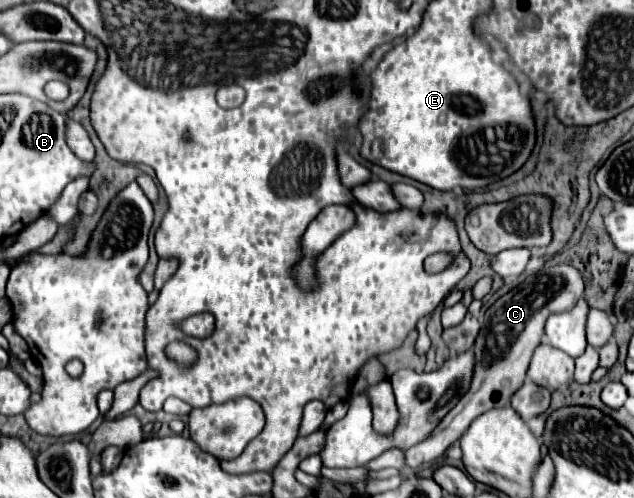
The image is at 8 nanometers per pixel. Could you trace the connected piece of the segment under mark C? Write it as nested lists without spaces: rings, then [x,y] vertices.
[[[568,264],[558,266],[544,266],[540,272],[526,276],[514,290],[498,298],[484,316],[484,326],[472,346],[474,352],[474,374],[468,392],[460,398],[460,402],[440,420],[440,424],[432,430],[428,438],[420,444],[404,450],[404,466],[406,468],[420,468],[436,458],[440,458],[452,442],[456,442],[464,430],[470,426],[472,418],[510,404],[510,396],[516,388],[522,386],[526,380],[526,370],[532,358],[534,348],[542,342],[544,322],[546,318],[556,312],[572,310],[572,306],[582,298],[584,282],[576,268]]]

